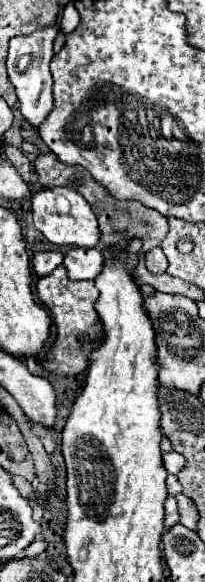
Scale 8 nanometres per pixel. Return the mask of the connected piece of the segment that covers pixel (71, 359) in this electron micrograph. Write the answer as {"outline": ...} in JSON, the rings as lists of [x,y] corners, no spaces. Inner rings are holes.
{"outline":[[[60,265],[50,275],[40,277],[36,291],[38,291],[40,301],[50,311],[50,315],[56,323],[56,331],[58,331],[44,367],[58,375],[84,373],[88,367],[88,357],[90,357],[92,349],[96,349],[98,341],[102,339],[102,327],[100,327],[96,311],[94,311],[94,301],[98,299],[98,289],[94,285],[94,281],[70,281],[66,277],[66,269]]]}

